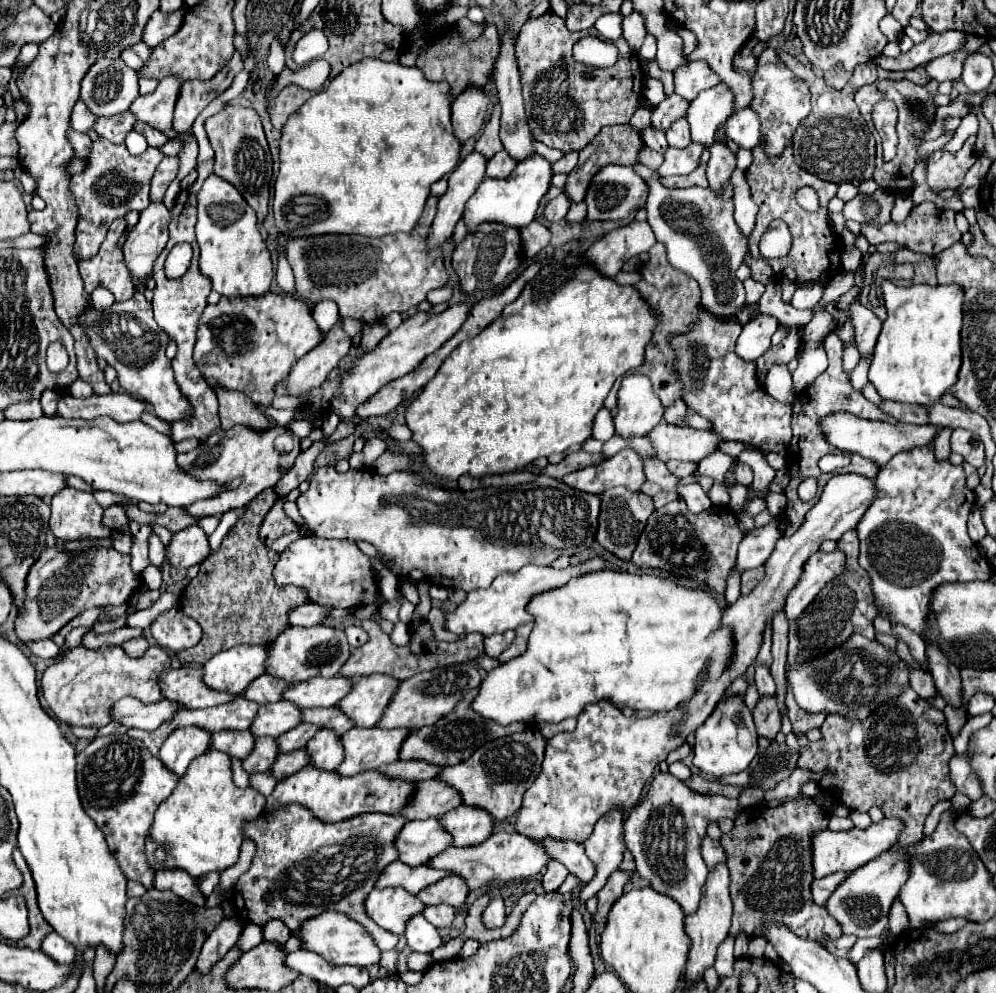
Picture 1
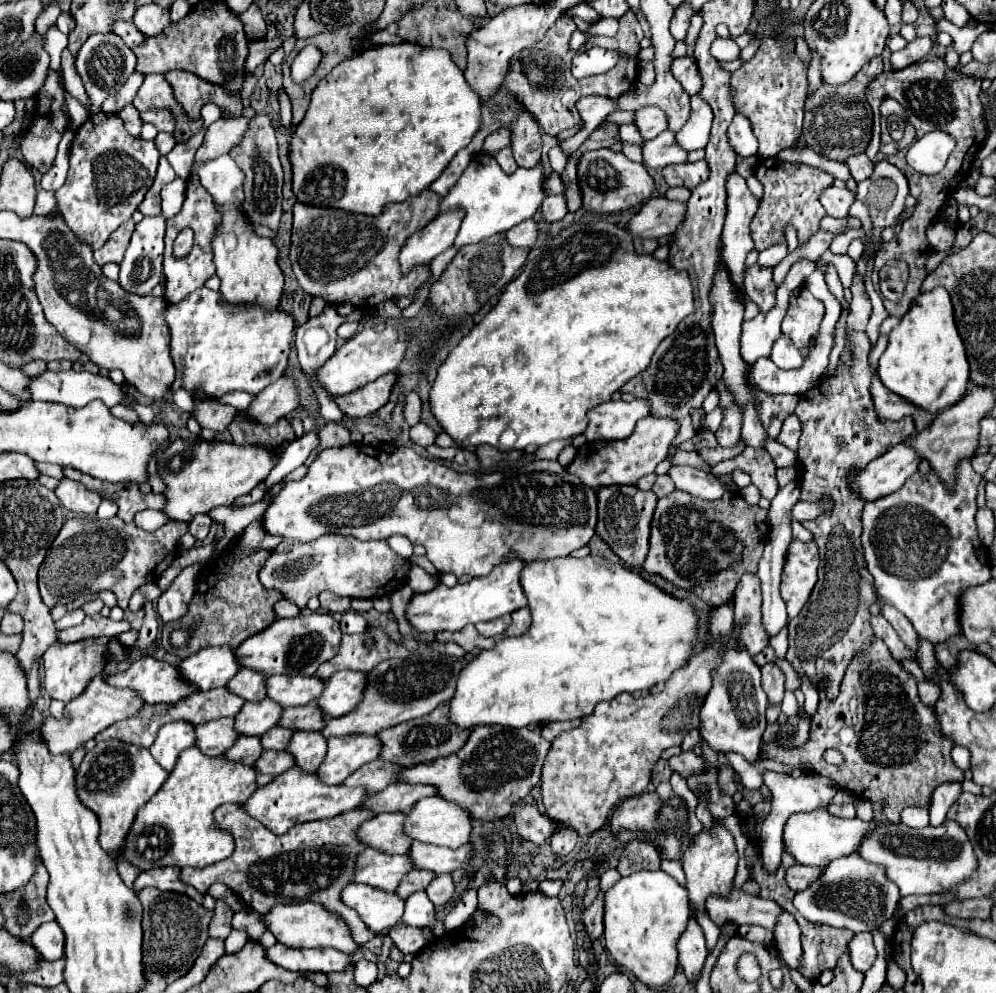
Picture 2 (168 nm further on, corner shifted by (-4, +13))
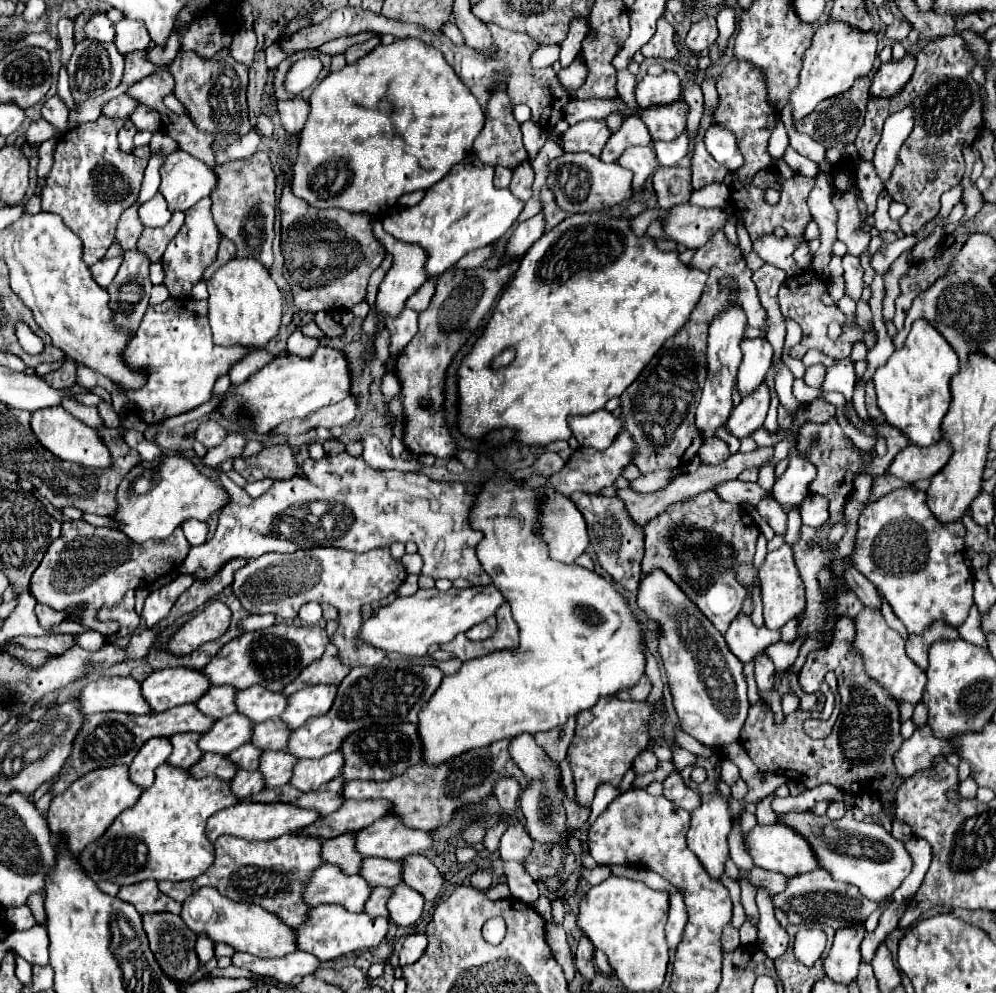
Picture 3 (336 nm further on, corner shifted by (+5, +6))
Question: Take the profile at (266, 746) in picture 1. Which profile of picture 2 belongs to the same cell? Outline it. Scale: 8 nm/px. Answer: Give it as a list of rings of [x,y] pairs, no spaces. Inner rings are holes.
[[[238,736],[238,742],[232,746],[232,750],[228,750],[224,756],[234,760],[234,762],[242,762],[248,766],[254,766],[254,762],[260,758],[262,754],[262,742],[260,738],[246,738],[246,736]]]

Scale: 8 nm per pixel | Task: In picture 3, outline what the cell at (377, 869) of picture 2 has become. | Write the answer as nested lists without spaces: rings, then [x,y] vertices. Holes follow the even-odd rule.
[[[323,863],[315,869],[313,877],[309,877],[309,887],[305,887],[305,903],[309,907],[335,903],[353,913],[361,913],[369,893],[371,887],[361,875],[343,875],[337,865]]]

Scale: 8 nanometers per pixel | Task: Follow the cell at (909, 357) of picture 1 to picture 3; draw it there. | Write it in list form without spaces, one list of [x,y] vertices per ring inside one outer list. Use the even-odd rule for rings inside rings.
[[[917,319],[907,335],[905,345],[875,371],[877,407],[885,421],[899,429],[913,445],[929,447],[941,441],[941,421],[951,405],[949,381],[959,371],[959,359],[953,347],[927,321]]]

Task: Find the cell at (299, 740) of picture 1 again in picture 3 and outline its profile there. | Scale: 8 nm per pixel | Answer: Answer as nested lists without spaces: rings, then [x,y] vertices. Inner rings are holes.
[[[251,743],[241,745],[239,749],[235,749],[233,753],[227,755],[227,759],[237,765],[239,769],[247,769],[247,771],[255,771],[259,767],[259,755],[261,751],[257,747],[253,747]]]

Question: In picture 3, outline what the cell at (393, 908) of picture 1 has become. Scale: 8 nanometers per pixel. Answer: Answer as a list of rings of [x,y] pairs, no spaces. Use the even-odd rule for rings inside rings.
[[[319,905],[309,911],[309,921],[301,925],[301,929],[293,929],[293,931],[295,931],[297,949],[313,953],[321,963],[325,963],[347,953],[377,947],[387,935],[387,927],[389,921],[385,917],[373,919],[365,913],[349,913],[341,905]]]

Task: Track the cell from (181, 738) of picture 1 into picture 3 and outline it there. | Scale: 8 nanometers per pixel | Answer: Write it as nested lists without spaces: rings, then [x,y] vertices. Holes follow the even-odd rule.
[[[149,739],[135,755],[133,763],[129,765],[129,779],[139,789],[147,789],[153,785],[153,773],[159,765],[167,761],[171,753],[169,739]]]

